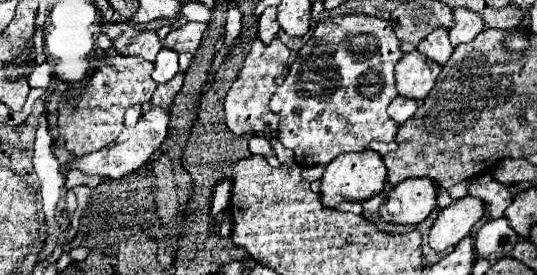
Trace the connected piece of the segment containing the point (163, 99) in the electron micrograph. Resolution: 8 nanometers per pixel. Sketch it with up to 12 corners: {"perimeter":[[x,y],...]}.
{"perimeter":[[184,73],[156,87],[152,107],[170,111],[174,97],[184,85]]}

